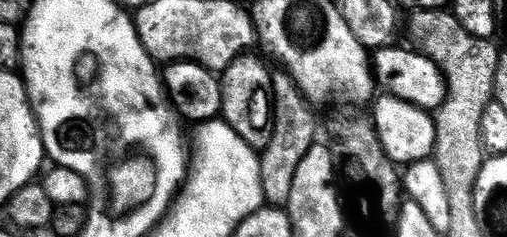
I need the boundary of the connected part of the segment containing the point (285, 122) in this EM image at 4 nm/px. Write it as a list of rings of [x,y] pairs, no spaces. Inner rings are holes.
[[[279,71],[272,76],[271,88],[275,98],[275,126],[273,139],[269,139],[269,143],[261,151],[259,170],[264,202],[271,207],[283,207],[286,206],[293,191],[293,175],[297,175],[297,167],[301,164],[301,159],[305,159],[309,147],[316,144],[316,110],[307,104],[303,92],[295,86],[286,72]]]

